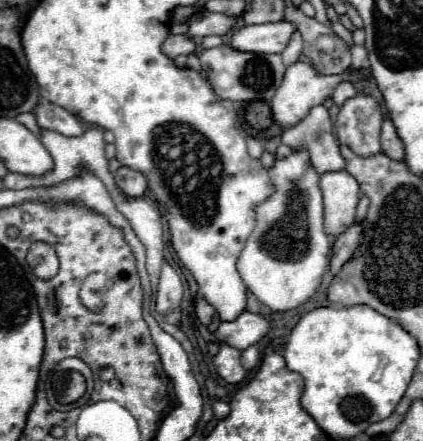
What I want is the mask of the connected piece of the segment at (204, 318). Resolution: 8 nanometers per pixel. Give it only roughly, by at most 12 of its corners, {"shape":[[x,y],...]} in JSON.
{"shape":[[204,297],[196,303],[196,317],[202,325],[210,325],[214,307]]}

